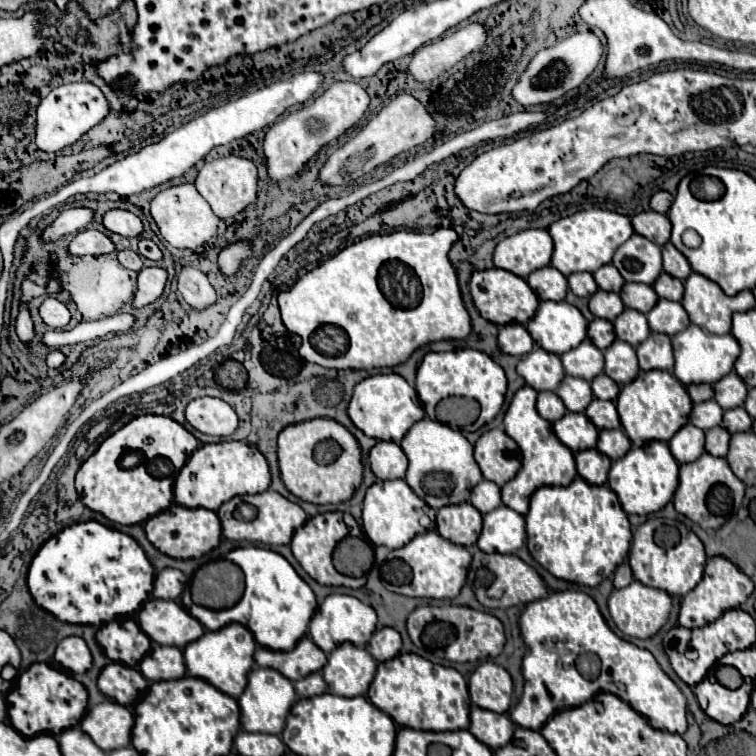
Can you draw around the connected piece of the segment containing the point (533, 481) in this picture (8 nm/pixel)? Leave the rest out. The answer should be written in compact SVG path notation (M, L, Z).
M524 385L522 389L516 391L506 415L504 415L504 427L506 433L518 443L522 451L522 469L518 475L508 481L502 487L502 503L520 515L528 513L530 505L530 495L542 487L542 485L570 485L572 479L576 477L576 463L574 463L574 453L558 441L558 437L552 433L552 425L542 419L536 411L536 391Z

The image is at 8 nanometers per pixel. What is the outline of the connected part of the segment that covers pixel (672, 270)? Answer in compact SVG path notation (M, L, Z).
M666 243L662 247L662 257L664 257L664 271L670 273L672 277L678 277L680 281L684 281L692 273L692 267L686 261L686 257L672 243Z

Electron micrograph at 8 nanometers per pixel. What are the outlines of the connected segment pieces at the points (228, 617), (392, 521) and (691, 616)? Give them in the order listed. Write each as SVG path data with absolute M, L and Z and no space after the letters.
M242 547L242 549L230 551L226 559L234 561L244 571L246 591L242 599L234 607L222 609L222 611L212 611L212 609L188 603L186 607L190 615L202 621L202 625L206 625L206 629L210 631L218 631L230 623L240 623L254 633L256 641L262 647L268 647L274 651L294 649L294 645L306 635L310 617L316 613L316 607L318 607L314 591L308 587L308 583L300 579L294 567L280 553L270 549Z
M402 479L376 481L364 497L364 533L374 545L386 545L390 549L400 549L408 541L412 541L418 533L424 531L424 527L418 523L420 515L424 513L426 503L406 485Z
M710 557L706 561L706 569L704 569L702 581L680 603L678 625L688 627L688 629L704 627L704 625L716 621L728 609L734 609L734 607L742 605L750 597L752 591L754 591L752 581L734 563L730 563L726 557Z

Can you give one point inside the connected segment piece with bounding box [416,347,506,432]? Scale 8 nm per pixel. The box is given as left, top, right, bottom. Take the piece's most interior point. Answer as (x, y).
(468, 372)

